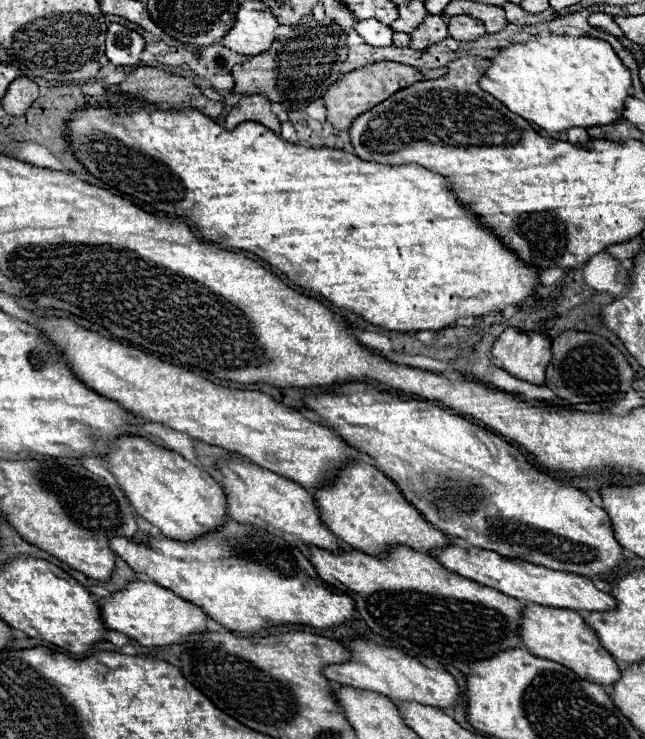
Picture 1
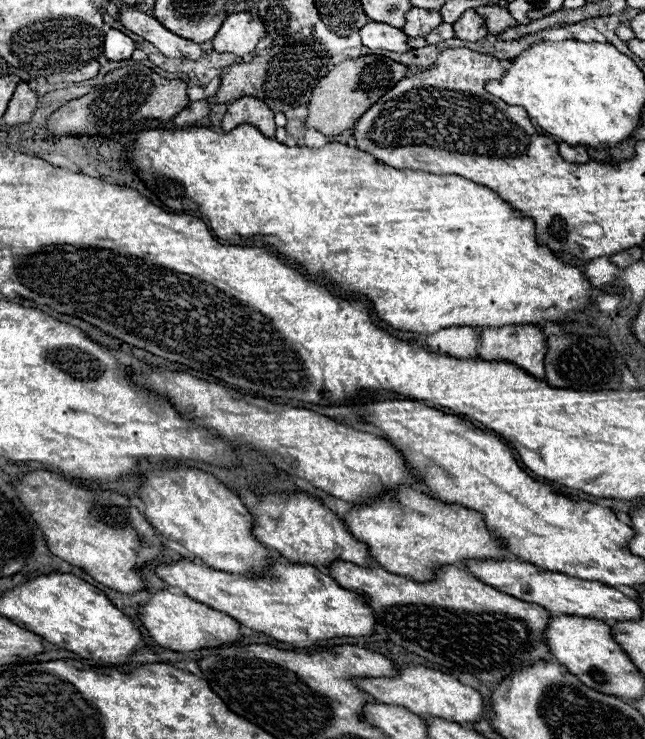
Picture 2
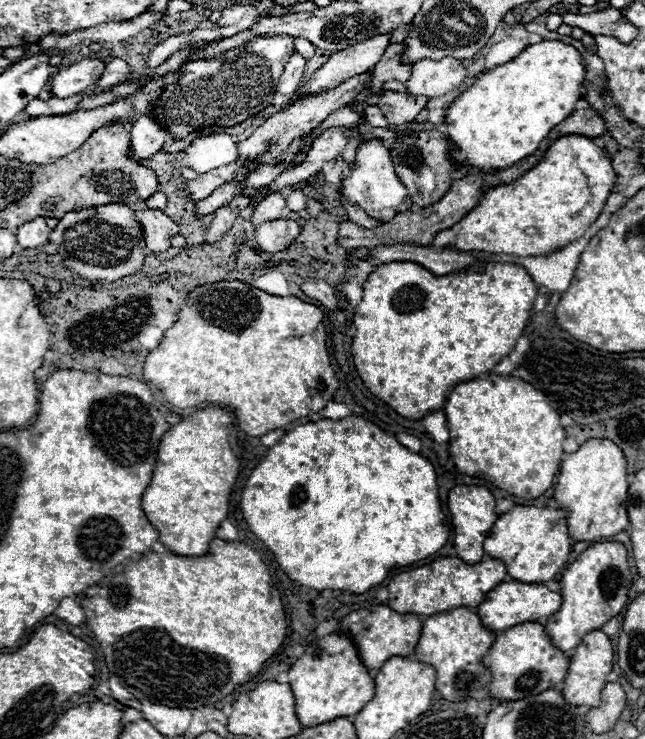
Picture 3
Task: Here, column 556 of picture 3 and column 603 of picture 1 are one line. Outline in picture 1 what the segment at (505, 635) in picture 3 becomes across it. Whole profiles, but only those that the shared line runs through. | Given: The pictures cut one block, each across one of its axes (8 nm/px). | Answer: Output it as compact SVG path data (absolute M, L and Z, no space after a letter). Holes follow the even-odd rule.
M526 604L524 606L524 624L520 626L520 640L524 640L524 648L540 658L554 660L570 670L574 670L580 678L596 684L612 684L620 678L620 668L614 658L600 646L596 634L586 626L584 618L578 612L568 612L566 608L544 608L540 604Z

